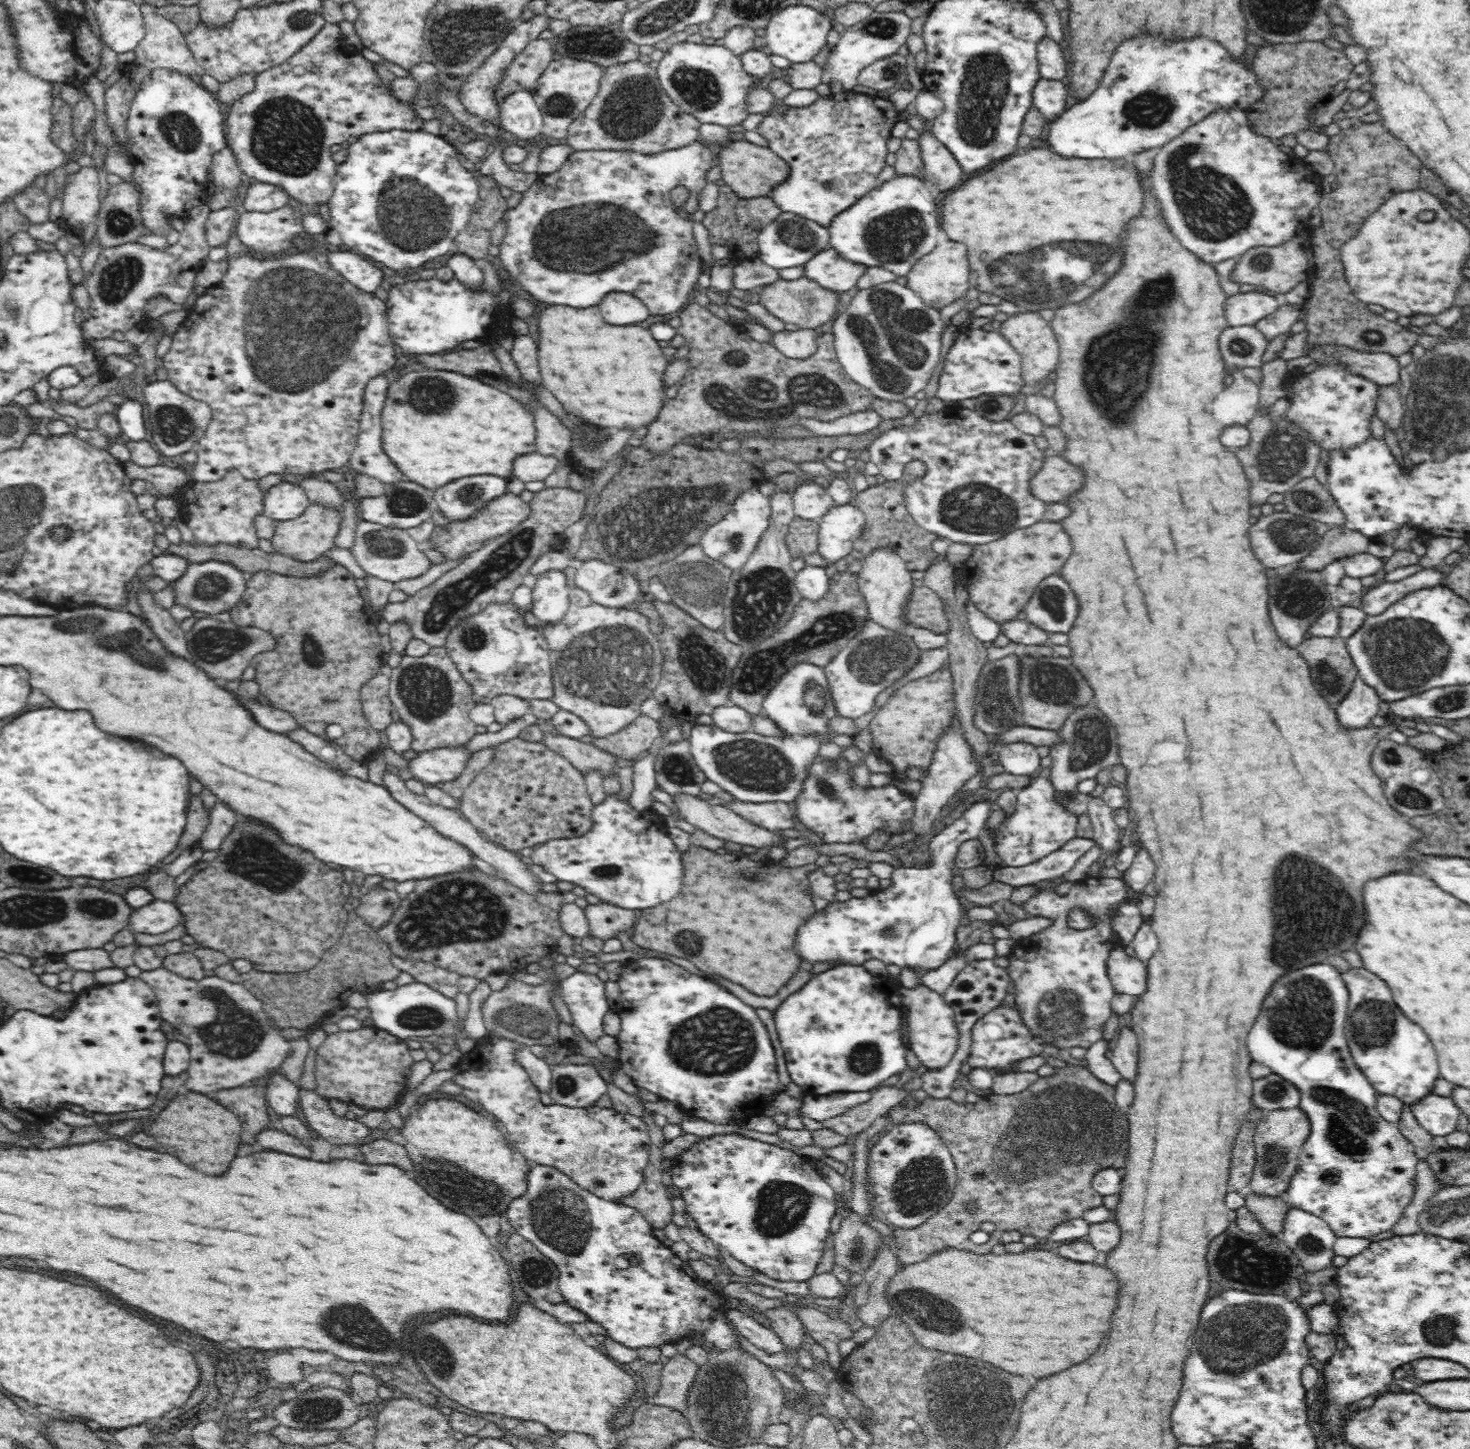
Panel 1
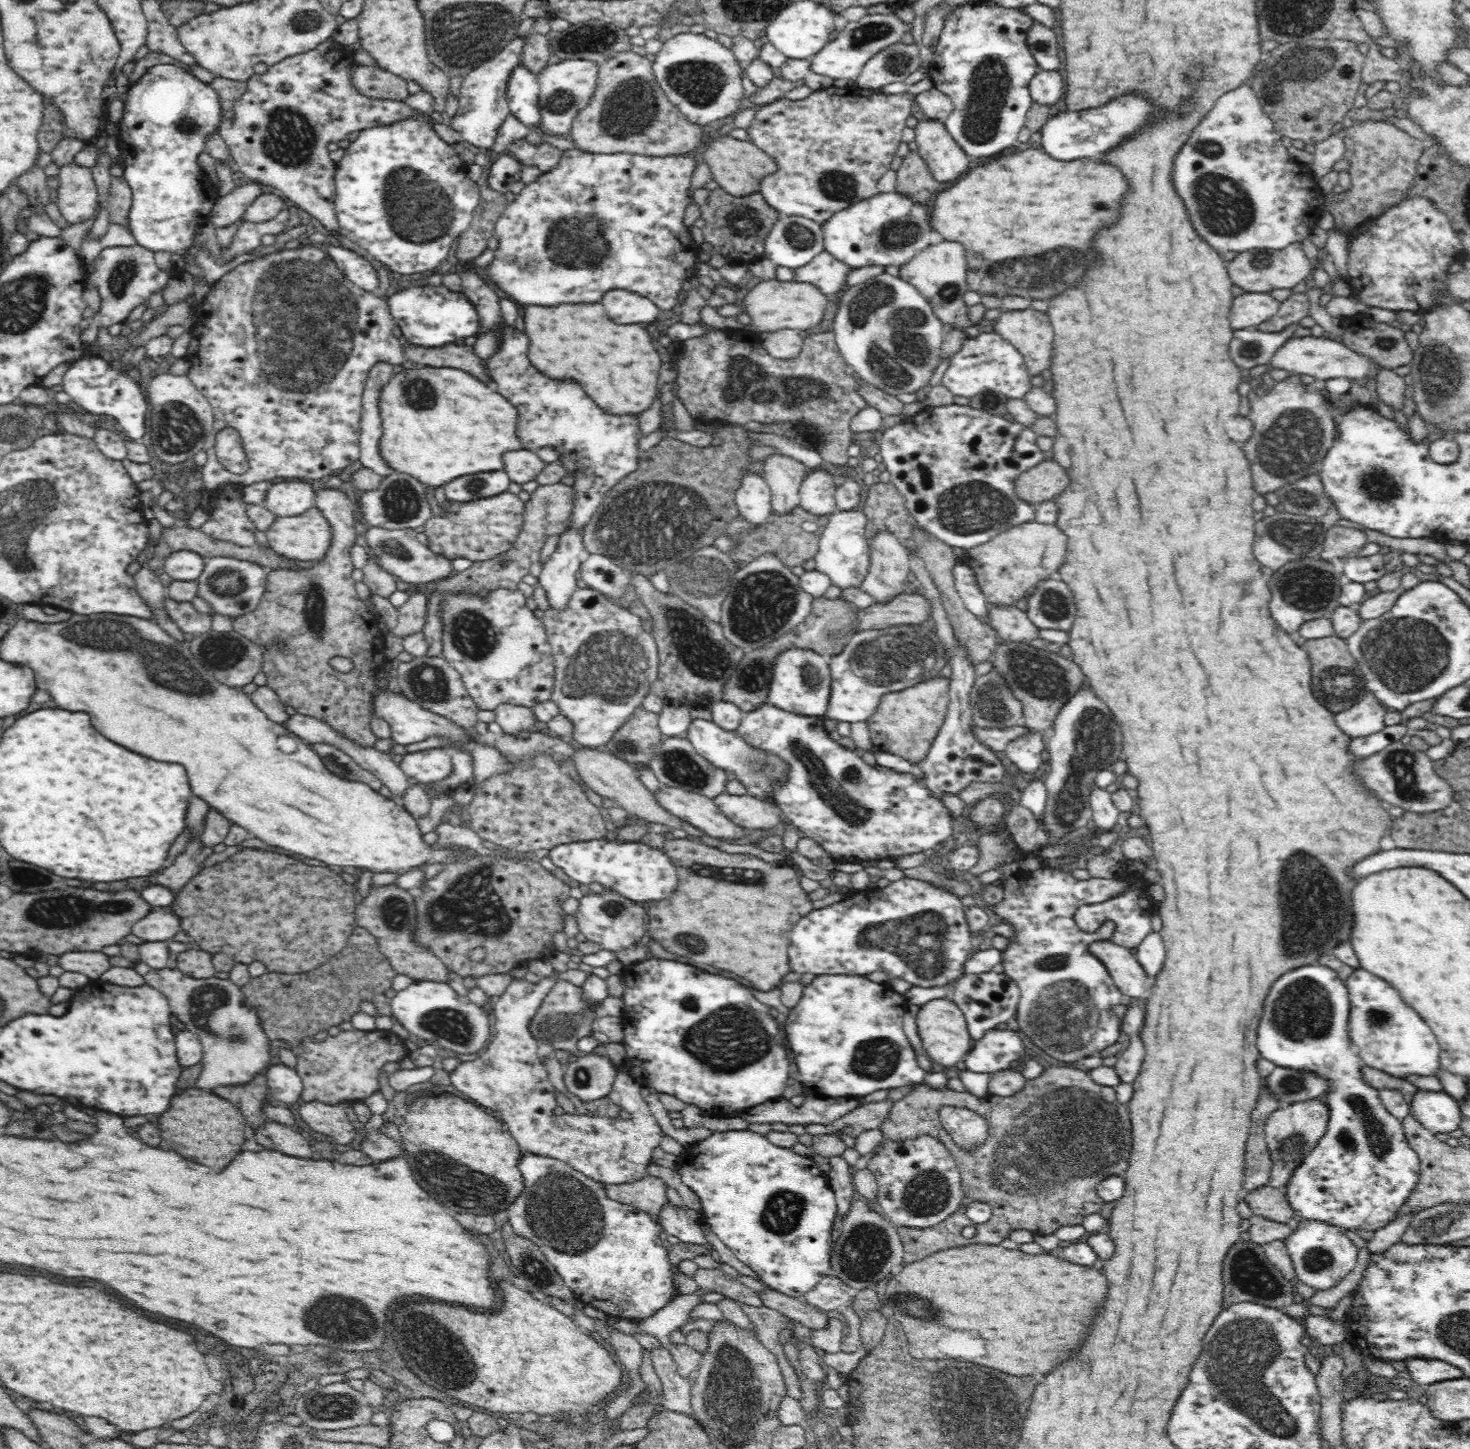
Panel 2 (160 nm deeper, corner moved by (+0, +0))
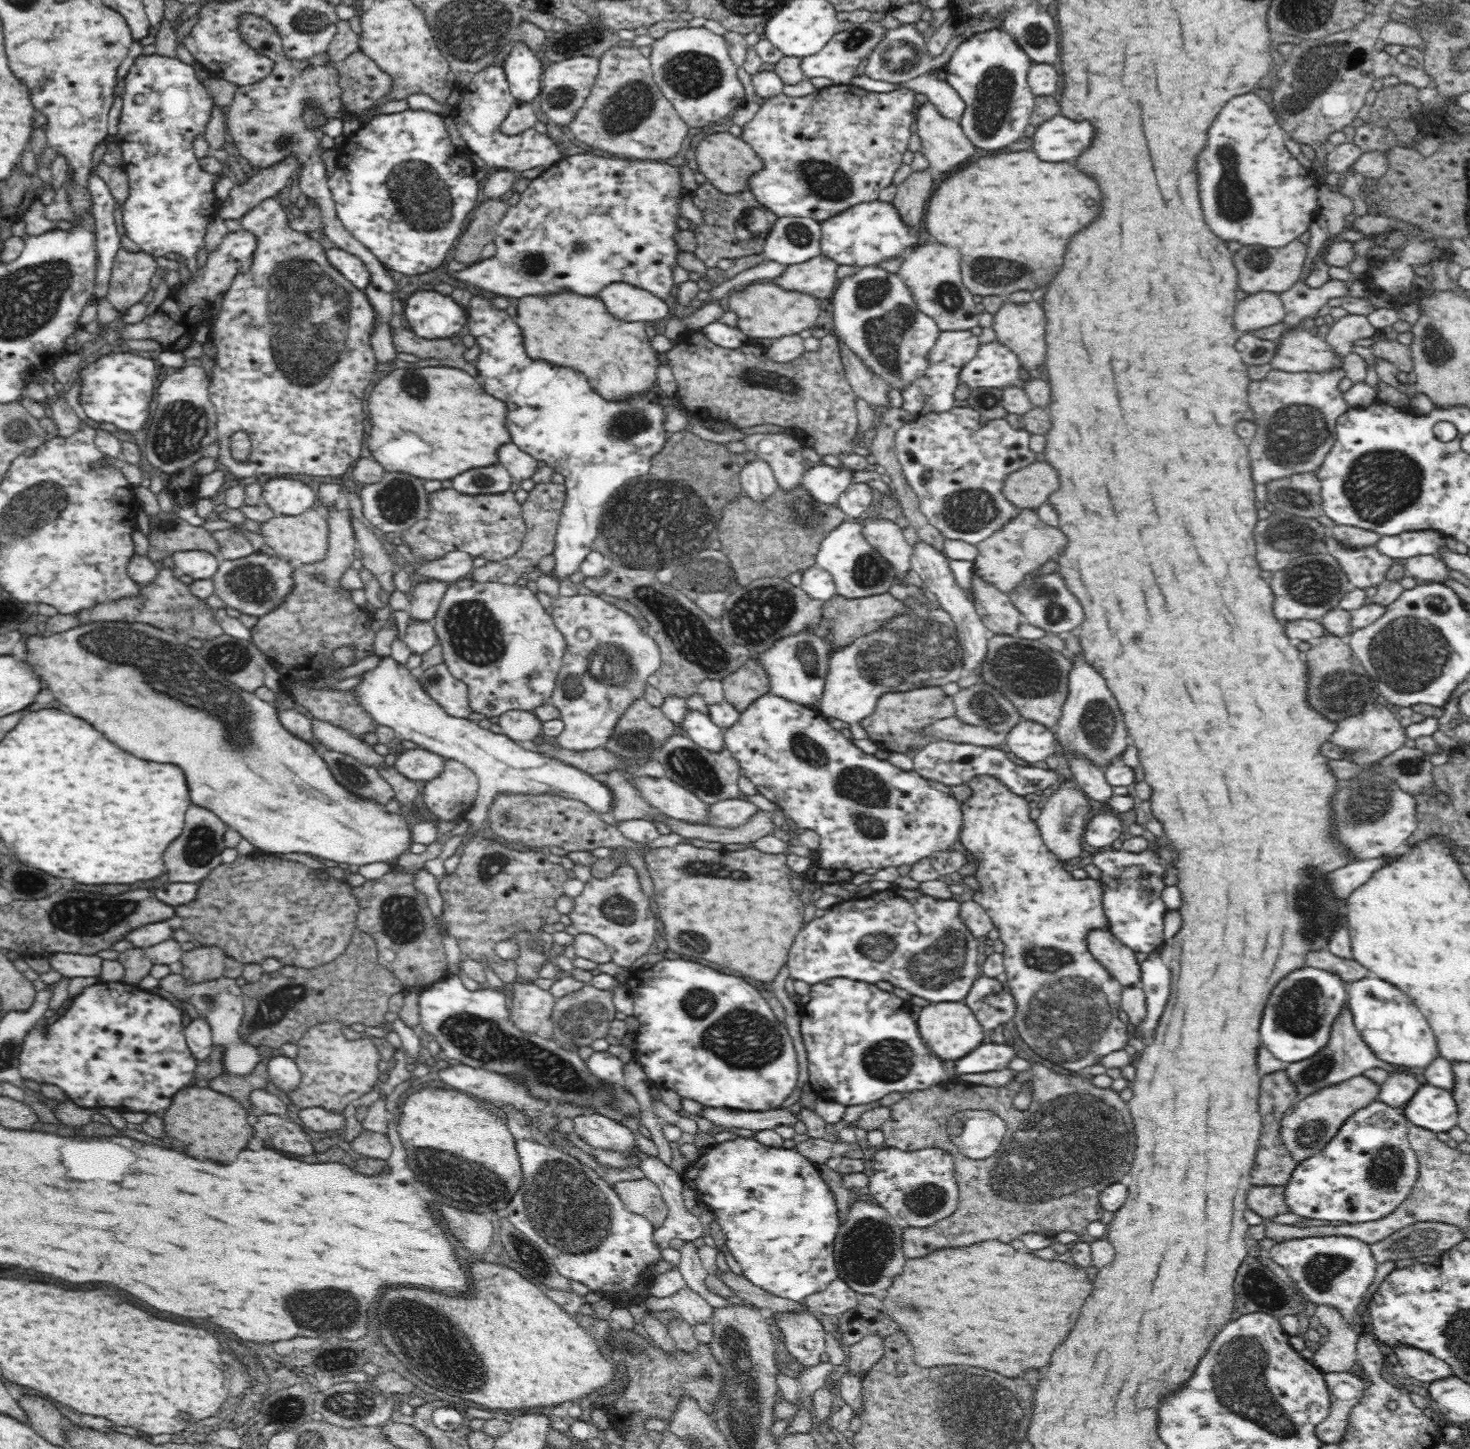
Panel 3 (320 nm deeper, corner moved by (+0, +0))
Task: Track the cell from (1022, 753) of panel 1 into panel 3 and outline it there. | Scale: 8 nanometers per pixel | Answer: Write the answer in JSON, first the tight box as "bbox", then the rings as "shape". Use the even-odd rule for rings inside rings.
{"bbox":[1004,718,1057,764],"shape":[[[1024,718],[1007,732],[1004,748],[1030,764],[1045,761],[1050,754],[1057,753],[1053,728]]]}

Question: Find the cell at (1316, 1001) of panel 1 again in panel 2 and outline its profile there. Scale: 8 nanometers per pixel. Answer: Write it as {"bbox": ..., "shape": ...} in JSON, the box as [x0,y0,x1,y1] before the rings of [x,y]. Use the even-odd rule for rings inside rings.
{"bbox":[1256,966,1420,1232],"shape":[[[1302,966],[1292,970],[1270,988],[1258,1026],[1256,1046],[1260,1056],[1276,1067],[1312,1074],[1326,1083],[1322,1094],[1316,1098],[1326,1107],[1326,1131],[1287,1184],[1285,1196],[1292,1210],[1302,1219],[1321,1220],[1342,1230],[1376,1232],[1401,1214],[1420,1180],[1420,1159],[1407,1142],[1399,1120],[1408,1114],[1408,1103],[1402,1099],[1400,1091],[1379,1090],[1365,1081],[1363,1061],[1349,1036],[1350,1008],[1346,983],[1335,970],[1326,966]]]}

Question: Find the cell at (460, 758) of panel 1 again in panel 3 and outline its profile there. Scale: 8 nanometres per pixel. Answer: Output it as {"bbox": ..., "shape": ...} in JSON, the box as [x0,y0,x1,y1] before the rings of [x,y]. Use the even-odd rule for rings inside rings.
{"bbox":[395,747,448,781],"shape":[[[418,747],[406,749],[395,760],[395,769],[410,780],[429,781],[436,778],[444,768],[448,758]]]}

